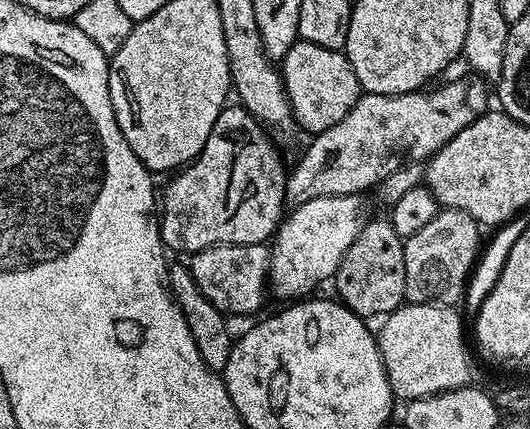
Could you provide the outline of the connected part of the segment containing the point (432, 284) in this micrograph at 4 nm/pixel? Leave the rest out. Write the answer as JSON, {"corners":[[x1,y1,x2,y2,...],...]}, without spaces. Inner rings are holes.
{"corners":[[440,210,439,214,425,225,425,229,417,229,417,233,406,236,403,252,405,253,405,293,407,303,429,303,432,305,455,305,463,295,463,286,467,283,467,274,475,263,475,254,479,251,480,224,468,211]]}

